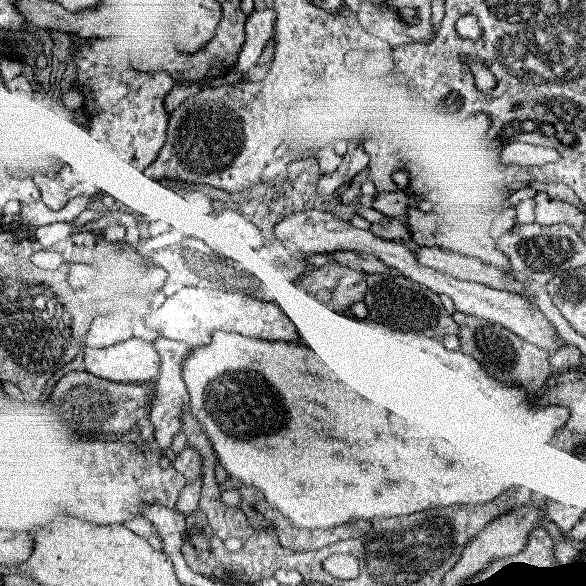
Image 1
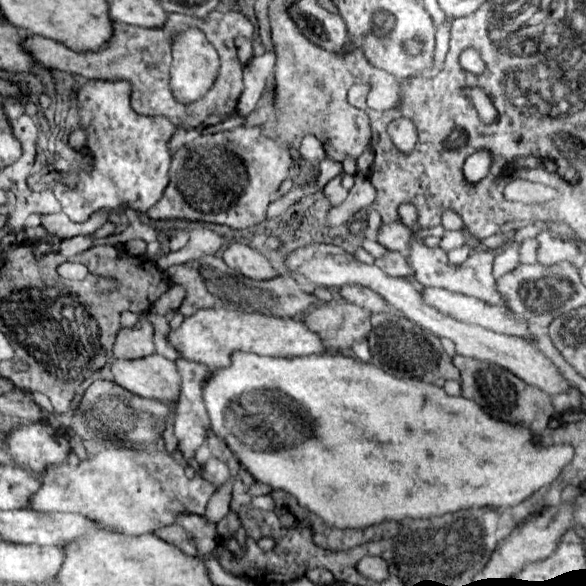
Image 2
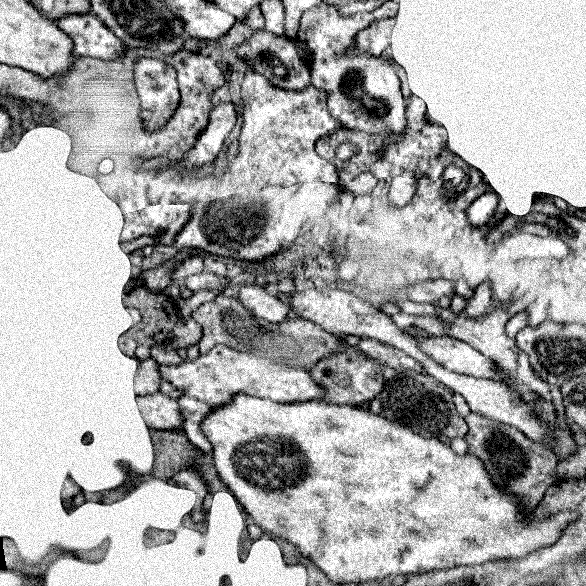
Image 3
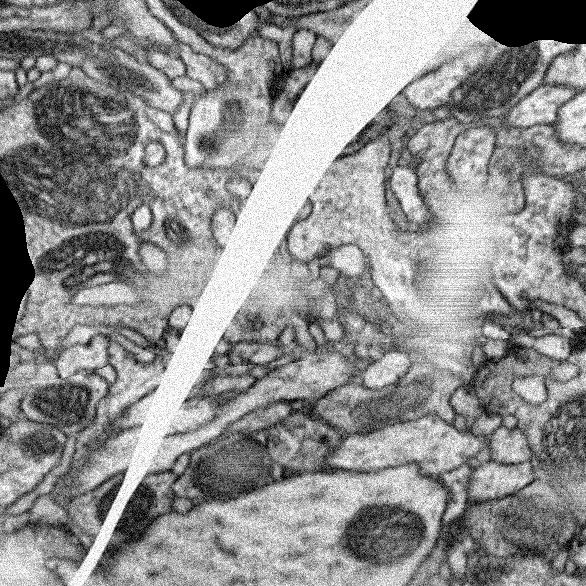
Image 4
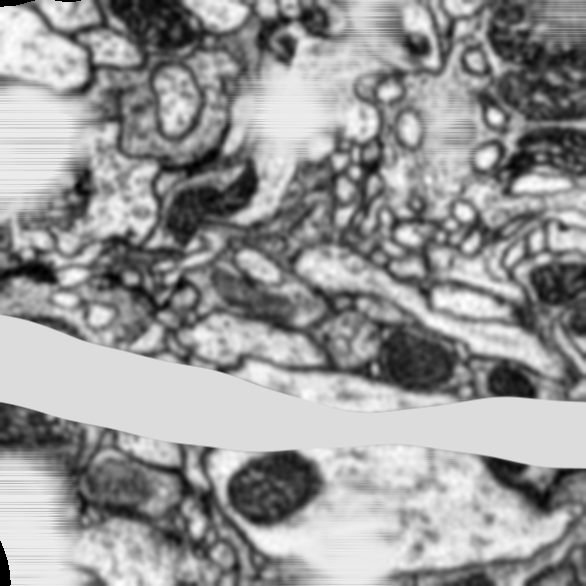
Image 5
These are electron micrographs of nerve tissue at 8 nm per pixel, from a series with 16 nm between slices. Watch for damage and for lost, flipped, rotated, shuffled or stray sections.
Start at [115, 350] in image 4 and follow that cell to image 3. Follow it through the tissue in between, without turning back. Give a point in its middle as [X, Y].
[538, 312]

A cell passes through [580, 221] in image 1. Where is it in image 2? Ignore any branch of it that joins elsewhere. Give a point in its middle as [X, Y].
[552, 250]

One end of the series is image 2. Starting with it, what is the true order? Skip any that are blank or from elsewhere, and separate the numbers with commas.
2, 1, 5, 4, 3

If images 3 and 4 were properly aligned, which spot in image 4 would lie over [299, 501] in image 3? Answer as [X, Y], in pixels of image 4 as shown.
[357, 572]

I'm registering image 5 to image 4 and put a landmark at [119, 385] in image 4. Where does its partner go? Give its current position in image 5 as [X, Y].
[499, 273]

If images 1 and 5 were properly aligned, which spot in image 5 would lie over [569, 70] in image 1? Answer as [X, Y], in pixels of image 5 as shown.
[577, 105]

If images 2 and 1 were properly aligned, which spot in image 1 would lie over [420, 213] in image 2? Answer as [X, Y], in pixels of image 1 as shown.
[415, 178]

